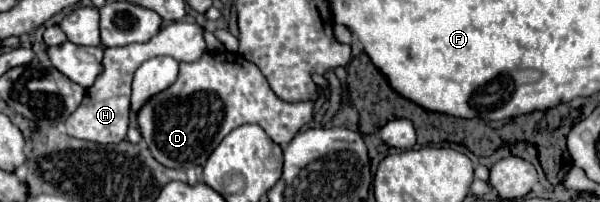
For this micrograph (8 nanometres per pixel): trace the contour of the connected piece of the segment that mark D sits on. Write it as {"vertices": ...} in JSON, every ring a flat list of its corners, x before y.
{"vertices":[[221,51,221,53,205,53,199,61,193,63,181,63,179,65,179,77,177,81,167,87,165,91,153,95,143,109,137,115,139,129,143,133,143,141,149,145,151,155,163,163,165,167,171,169,189,169,203,165,207,157,213,153,213,149,221,143,225,135,229,135,235,127,245,125,245,123,257,123,265,129,265,133,275,141,275,143,289,143,301,127,313,121,313,103,285,103,275,97,271,91,267,79,261,75,259,67,251,61,247,61,239,53,231,51]]}

